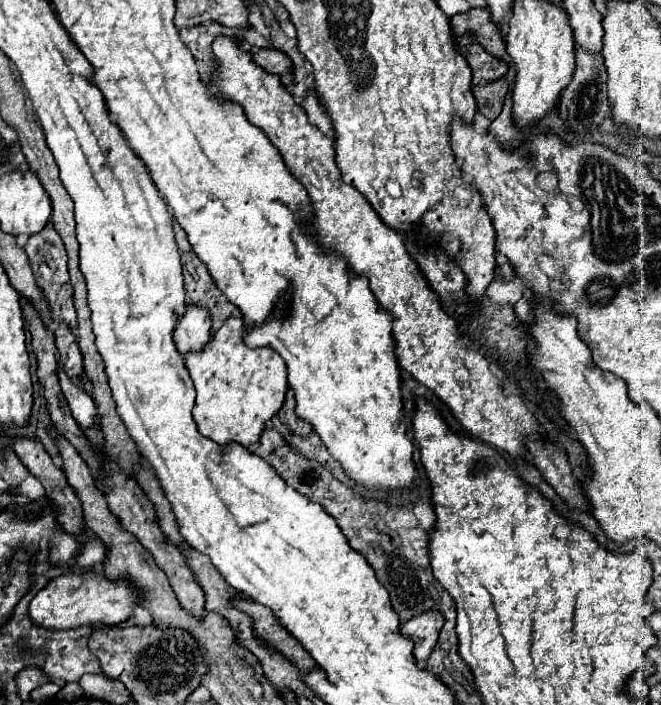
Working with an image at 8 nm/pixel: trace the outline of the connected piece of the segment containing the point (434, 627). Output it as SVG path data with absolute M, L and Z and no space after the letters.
M424 612L402 626L402 634L414 642L414 658L418 664L426 662L438 642L438 632L444 618L438 612Z

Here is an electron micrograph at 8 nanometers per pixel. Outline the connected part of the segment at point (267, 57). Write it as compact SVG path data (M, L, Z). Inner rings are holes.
M262 48L262 50L254 50L254 62L260 64L262 68L266 68L266 72L270 74L278 74L280 78L284 78L284 82L290 76L290 58L276 48Z

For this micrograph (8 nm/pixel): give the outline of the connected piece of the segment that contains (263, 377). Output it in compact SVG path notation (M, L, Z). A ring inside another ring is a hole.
M230 316L204 346L204 352L186 356L186 368L198 394L192 412L198 412L200 434L220 444L236 440L246 448L260 438L266 418L282 408L288 390L286 364L282 364L280 354L272 348L248 348L244 344L248 330L244 318Z

